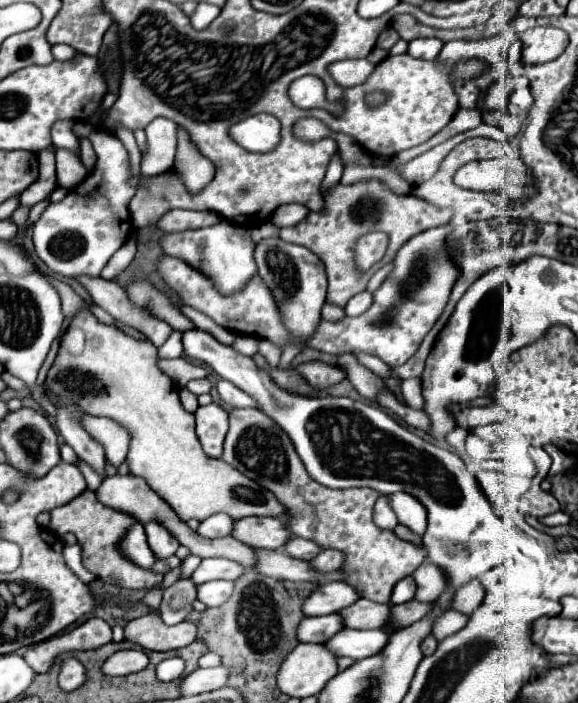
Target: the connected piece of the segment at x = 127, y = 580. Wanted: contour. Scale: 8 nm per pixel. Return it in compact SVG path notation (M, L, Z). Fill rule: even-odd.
M82 491L78 497L74 497L72 501L68 501L66 505L60 505L56 509L52 509L52 519L50 519L50 531L54 533L64 533L70 531L76 535L76 539L82 543L84 549L84 563L86 567L90 567L90 571L94 571L98 575L98 579L112 583L112 585L120 585L124 589L152 589L154 585L162 583L164 575L162 573L154 573L150 569L142 569L140 565L132 563L130 559L124 557L124 553L120 551L120 541L126 535L128 527L132 527L134 523L138 523L138 519L134 519L128 513L122 513L118 509L106 507L96 499L96 491Z

